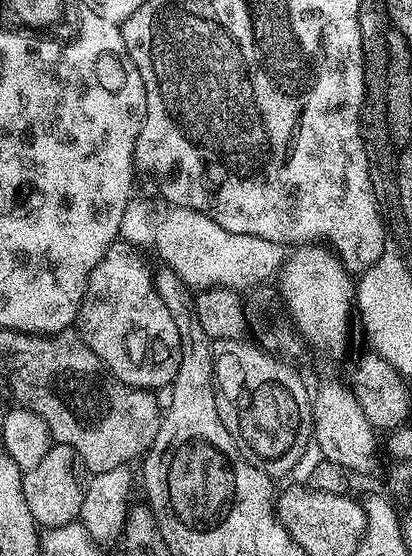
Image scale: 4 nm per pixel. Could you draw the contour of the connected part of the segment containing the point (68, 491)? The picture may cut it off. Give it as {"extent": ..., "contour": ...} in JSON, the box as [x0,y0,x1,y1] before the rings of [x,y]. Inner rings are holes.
{"extent":[23,443,85,530],"contour":[[[52,443],[51,449],[33,466],[33,470],[23,473],[23,493],[25,506],[33,514],[40,529],[50,530],[79,520],[85,487],[85,469],[79,460],[77,450],[68,444]]]}

